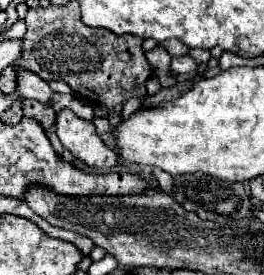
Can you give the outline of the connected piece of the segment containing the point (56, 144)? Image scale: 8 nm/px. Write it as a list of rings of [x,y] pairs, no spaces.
[[[24,100],[22,102],[22,110],[24,110],[24,118],[32,118],[42,126],[44,134],[52,142],[54,152],[58,156],[62,156],[64,148],[62,148],[62,144],[60,144],[60,140],[56,136],[56,112],[50,106],[46,106],[46,104],[38,102],[38,100]]]

